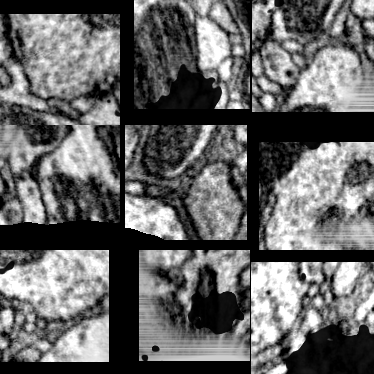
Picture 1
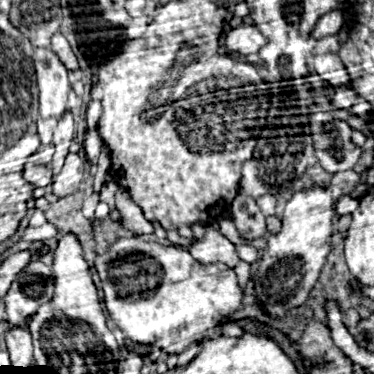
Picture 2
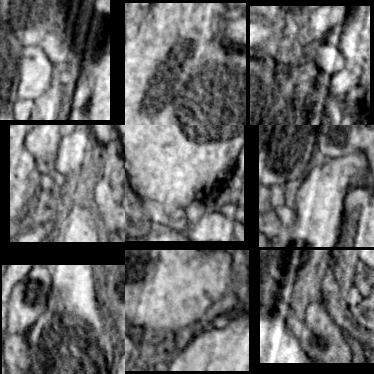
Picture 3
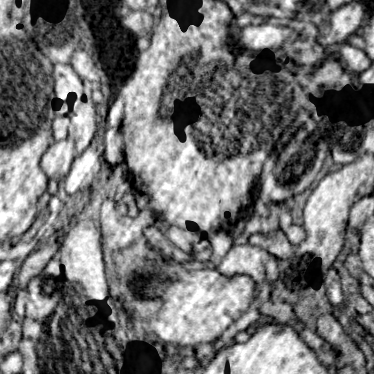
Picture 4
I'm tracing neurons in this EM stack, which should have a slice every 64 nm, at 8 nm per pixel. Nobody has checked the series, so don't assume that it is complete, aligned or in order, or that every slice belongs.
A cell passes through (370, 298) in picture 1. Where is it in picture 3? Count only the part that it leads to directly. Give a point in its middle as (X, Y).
(117, 217)

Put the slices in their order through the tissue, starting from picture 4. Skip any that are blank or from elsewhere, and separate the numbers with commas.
4, 3, 2, 1

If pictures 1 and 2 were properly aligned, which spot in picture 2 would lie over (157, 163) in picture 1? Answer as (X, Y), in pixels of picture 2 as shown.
(262, 309)

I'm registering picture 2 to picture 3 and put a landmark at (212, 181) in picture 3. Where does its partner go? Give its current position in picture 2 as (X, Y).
(215, 199)

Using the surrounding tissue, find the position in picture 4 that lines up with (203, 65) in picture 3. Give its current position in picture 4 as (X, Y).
(213, 70)

